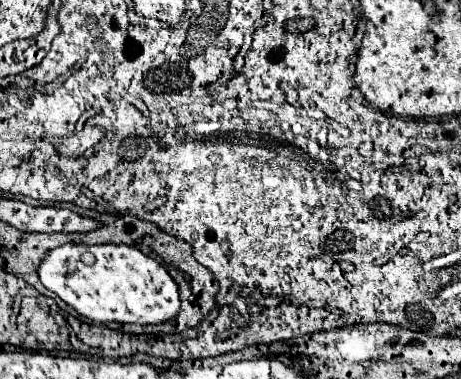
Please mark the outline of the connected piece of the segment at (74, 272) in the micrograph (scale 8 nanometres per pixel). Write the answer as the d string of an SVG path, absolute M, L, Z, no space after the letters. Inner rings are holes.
M63 245L47 253L39 267L39 279L79 315L96 324L116 321L121 324L156 325L174 320L181 311L179 285L171 279L167 269L129 245Z

